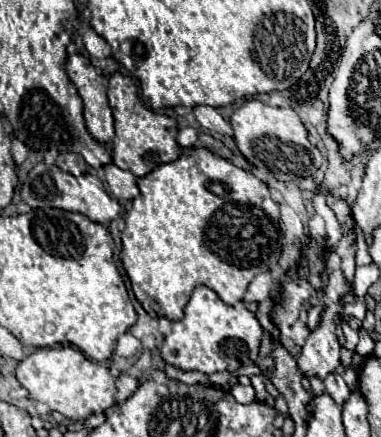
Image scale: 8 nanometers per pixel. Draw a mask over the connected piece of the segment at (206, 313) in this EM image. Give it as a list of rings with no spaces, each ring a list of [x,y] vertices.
[[[197,286],[191,294],[189,304],[185,306],[185,316],[179,322],[173,322],[171,334],[163,338],[159,352],[167,364],[173,364],[181,370],[213,374],[237,370],[239,366],[243,366],[243,352],[247,352],[247,358],[251,362],[257,360],[261,336],[263,328],[247,308],[227,306],[211,288]]]

